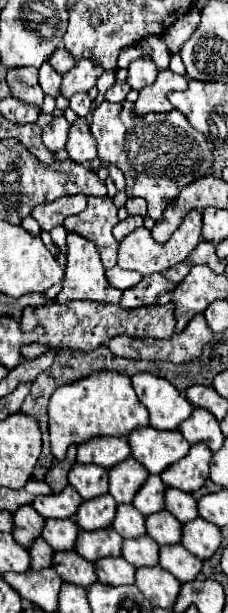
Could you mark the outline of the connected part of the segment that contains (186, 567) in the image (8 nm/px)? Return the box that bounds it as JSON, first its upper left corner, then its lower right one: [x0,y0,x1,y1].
[159,544,201,582]

